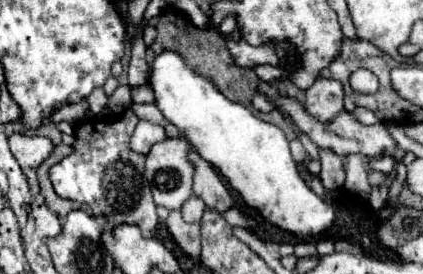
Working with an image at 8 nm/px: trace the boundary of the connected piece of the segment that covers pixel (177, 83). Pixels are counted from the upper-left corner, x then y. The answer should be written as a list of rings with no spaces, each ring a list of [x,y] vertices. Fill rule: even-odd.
[[[163,51],[153,61],[153,73],[149,77],[149,85],[155,93],[155,105],[161,109],[165,119],[181,129],[181,133],[193,145],[193,149],[207,163],[211,163],[227,179],[227,183],[241,195],[241,199],[251,209],[255,209],[265,221],[269,221],[271,225],[283,231],[289,231],[295,237],[319,235],[333,223],[333,209],[307,187],[307,183],[297,171],[297,163],[291,157],[289,143],[277,125],[261,121],[247,107],[229,101],[221,91],[215,89],[211,81],[193,73],[185,65],[185,61],[173,51]]]

